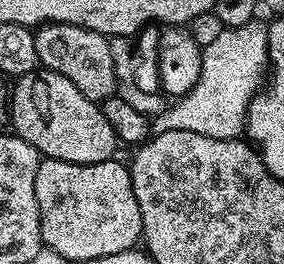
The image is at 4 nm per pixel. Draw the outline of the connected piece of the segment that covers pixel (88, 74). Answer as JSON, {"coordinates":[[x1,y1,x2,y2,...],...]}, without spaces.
{"coordinates":[[50,21,40,26,33,38,38,62,59,75,67,75,67,79,71,79,71,83,75,83,75,87,87,95,87,99,100,103,118,92,115,62,111,60,109,38,105,34,87,27]]}

